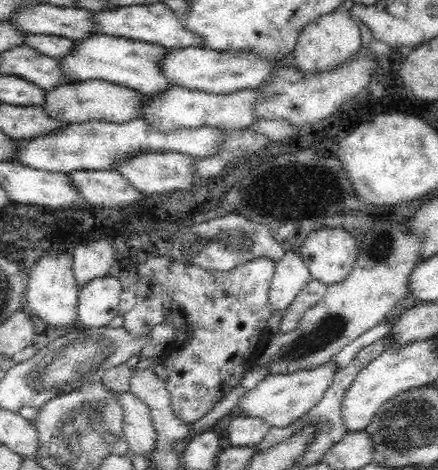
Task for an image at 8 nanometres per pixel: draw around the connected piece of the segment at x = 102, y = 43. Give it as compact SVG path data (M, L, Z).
M94 34L85 40L73 41L70 52L62 58L56 58L56 61L60 65L60 71L64 72L64 76L68 76L71 82L103 80L148 95L171 88L159 68L164 54L166 48L160 45Z

